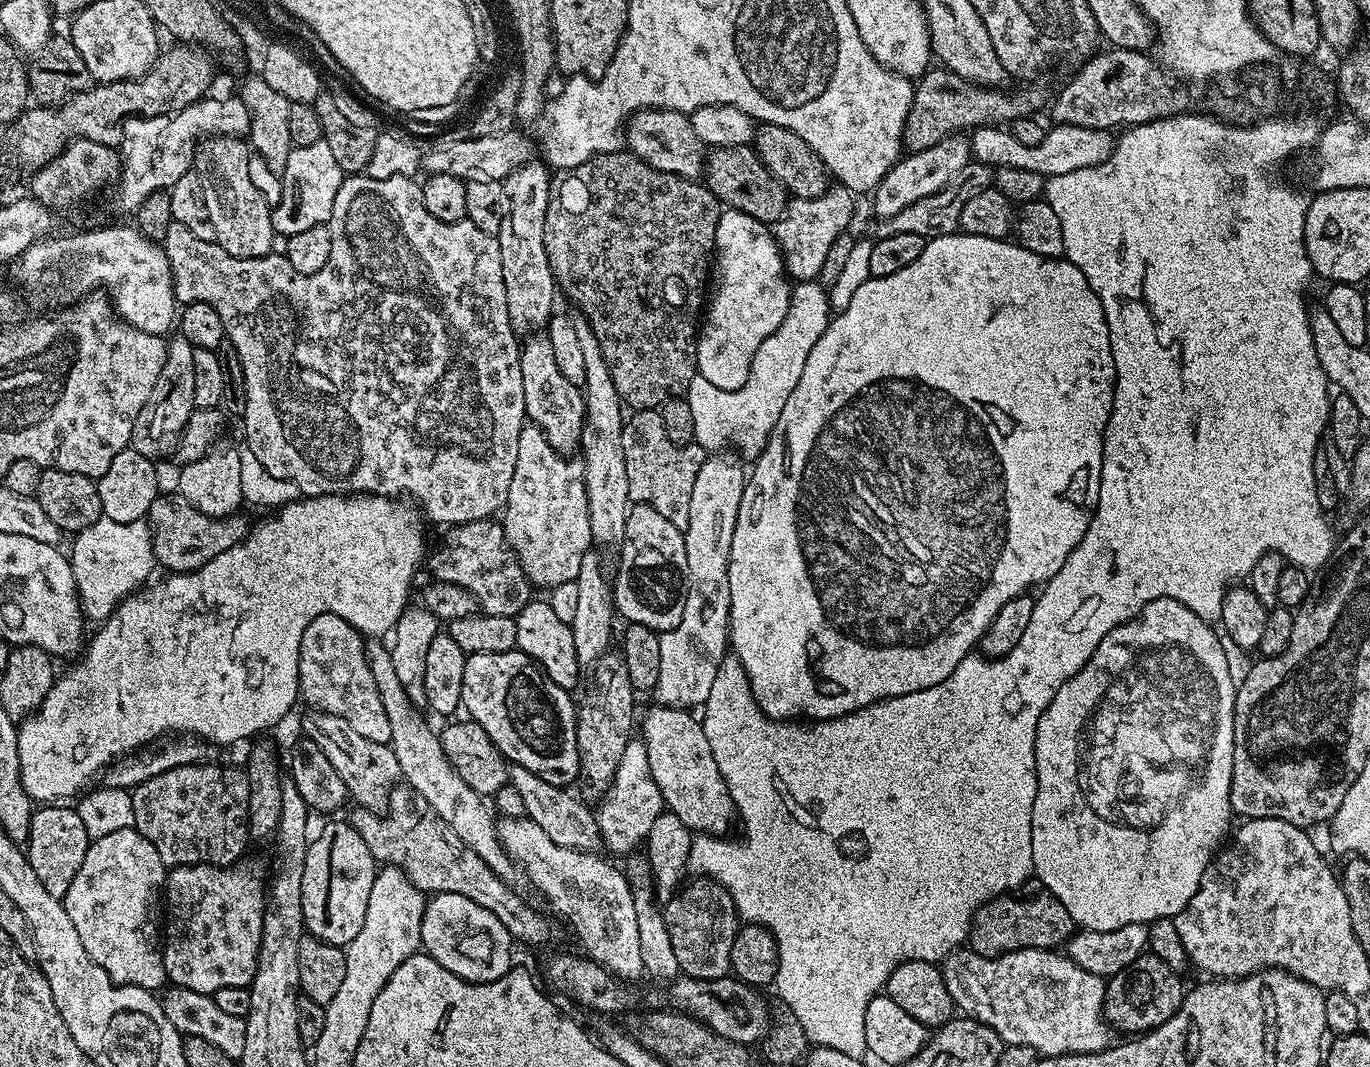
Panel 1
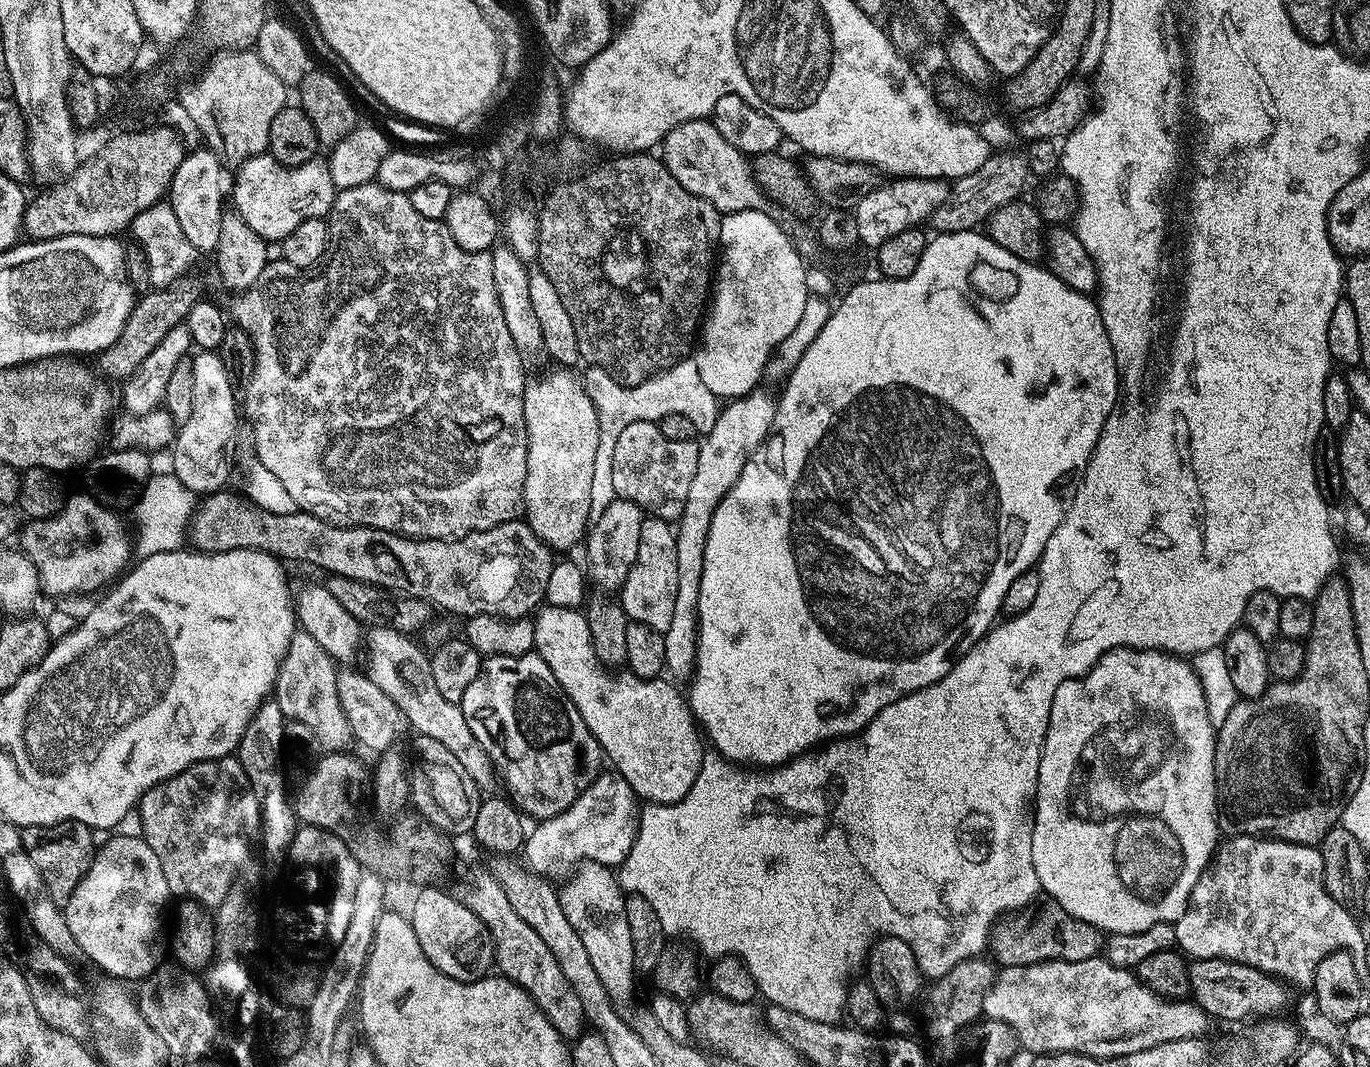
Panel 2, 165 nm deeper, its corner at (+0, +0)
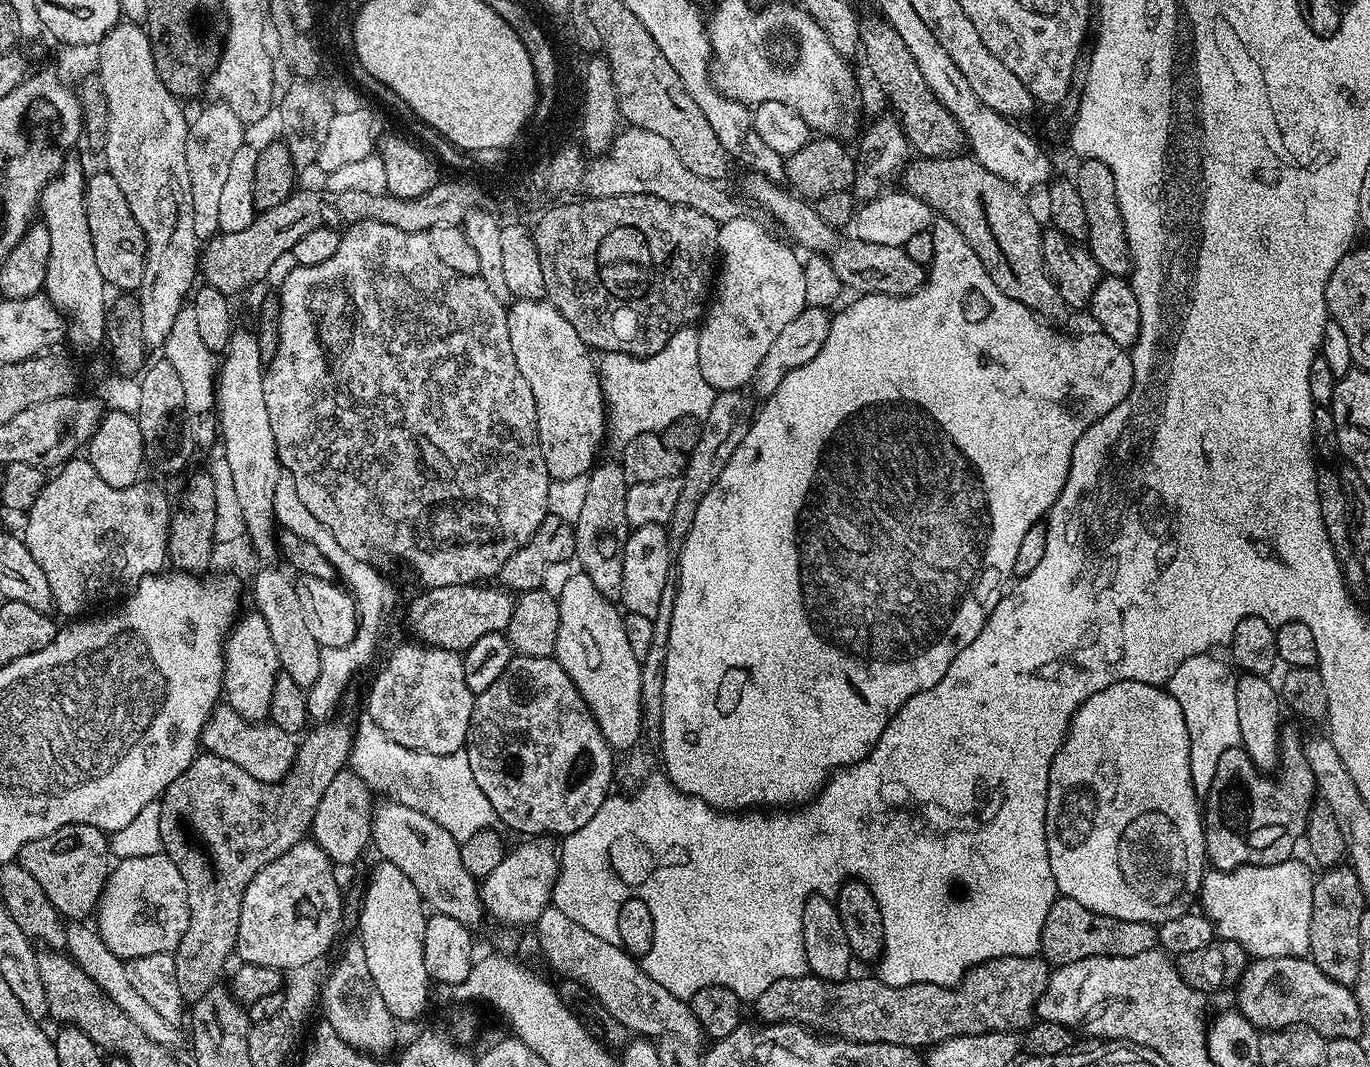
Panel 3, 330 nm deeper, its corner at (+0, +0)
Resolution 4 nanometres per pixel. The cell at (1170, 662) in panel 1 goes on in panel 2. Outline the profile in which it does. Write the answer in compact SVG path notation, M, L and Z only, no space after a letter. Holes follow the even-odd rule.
M1115 648L1106 654L1102 654L1102 658L1098 658L1096 665L1084 676L1078 677L1077 680L1062 682L1062 686L1058 686L1058 690L1054 690L1054 702L1050 706L1048 729L1046 730L1046 738L1038 766L1038 782L1036 783L1036 795L1034 797L1034 819L1032 821L1032 857L1034 858L1034 874L1038 874L1041 889L1045 893L1048 892L1047 895L1056 900L1058 906L1062 906L1062 910L1074 914L1074 918L1078 918L1082 922L1090 922L1090 926L1100 929L1105 934L1134 934L1142 930L1150 930L1150 926L1155 924L1175 924L1176 919L1186 910L1188 899L1194 890L1194 882L1198 882L1202 870L1206 870L1206 866L1212 861L1212 855L1216 853L1218 841L1222 836L1219 826L1216 825L1216 775L1214 774L1216 733L1217 731L1209 720L1201 683L1198 682L1191 663L1187 659L1173 656L1171 652L1155 652L1152 648Z

